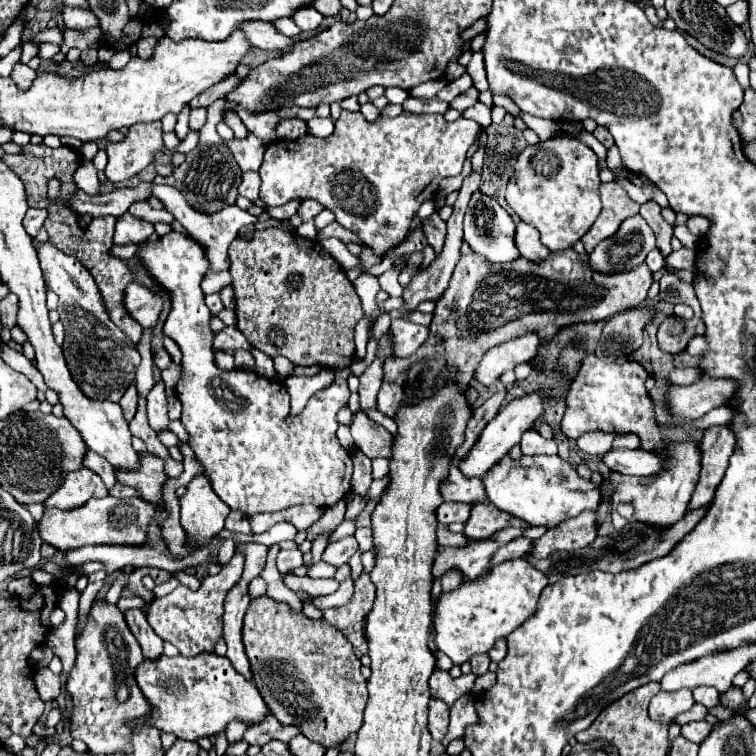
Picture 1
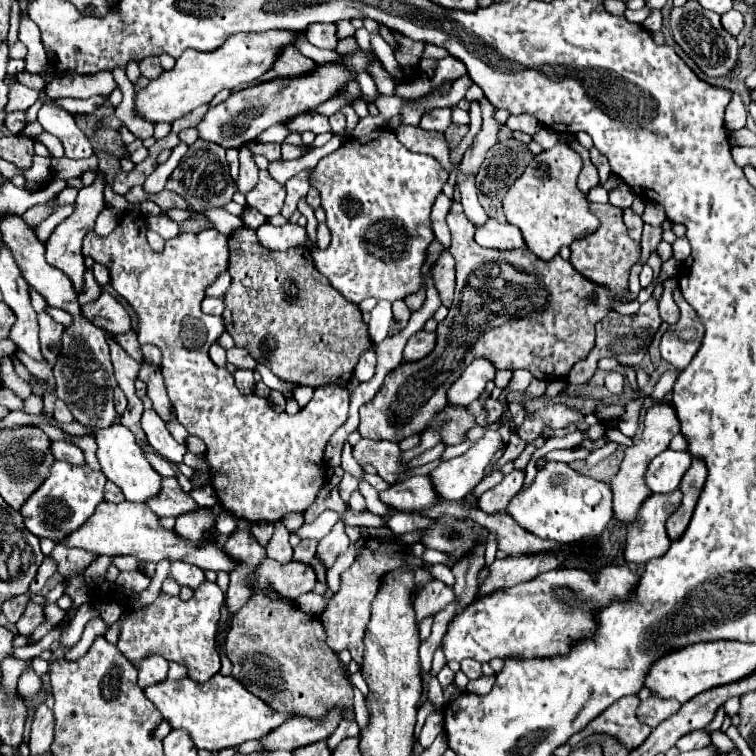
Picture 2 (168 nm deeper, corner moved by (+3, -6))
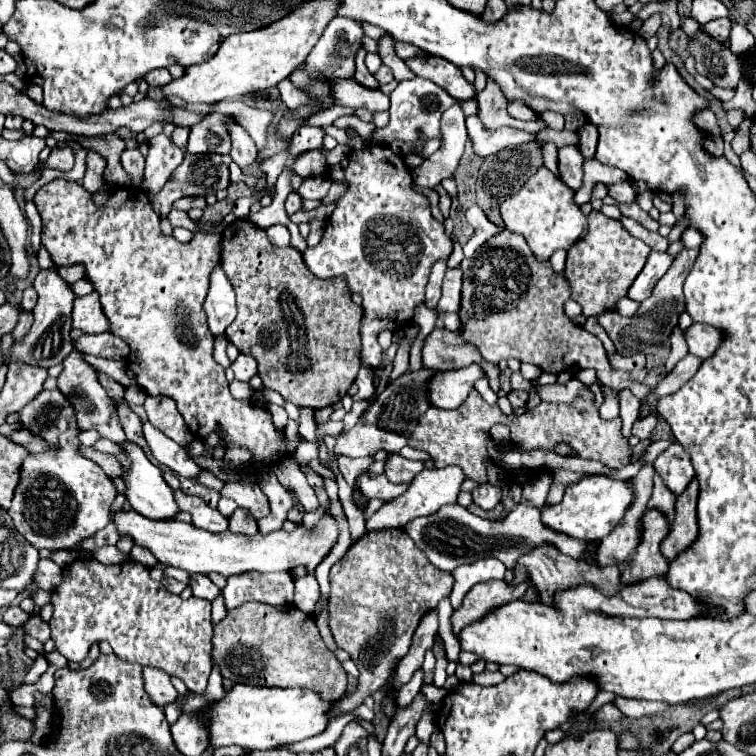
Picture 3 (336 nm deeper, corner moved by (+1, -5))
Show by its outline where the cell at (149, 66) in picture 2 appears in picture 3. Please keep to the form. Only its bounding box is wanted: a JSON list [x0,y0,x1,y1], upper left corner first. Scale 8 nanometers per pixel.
[144,69,170,87]

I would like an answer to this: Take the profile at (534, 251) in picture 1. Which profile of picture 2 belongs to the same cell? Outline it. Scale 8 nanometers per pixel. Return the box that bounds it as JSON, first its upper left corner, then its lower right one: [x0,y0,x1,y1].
[474,220,524,248]

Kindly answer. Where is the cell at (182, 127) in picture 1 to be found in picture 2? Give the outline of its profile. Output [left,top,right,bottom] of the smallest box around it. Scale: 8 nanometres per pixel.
[144,144,186,194]

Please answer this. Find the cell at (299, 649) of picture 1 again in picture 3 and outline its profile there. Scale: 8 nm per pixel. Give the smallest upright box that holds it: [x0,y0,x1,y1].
[212,603,346,701]

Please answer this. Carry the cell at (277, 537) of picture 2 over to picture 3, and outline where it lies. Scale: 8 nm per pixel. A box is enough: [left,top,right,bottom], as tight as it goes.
[258,507,286,533]

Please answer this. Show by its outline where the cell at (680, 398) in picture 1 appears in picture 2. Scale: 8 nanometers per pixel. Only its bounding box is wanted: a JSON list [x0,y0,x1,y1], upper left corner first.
[610,402,680,526]

